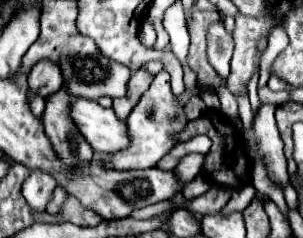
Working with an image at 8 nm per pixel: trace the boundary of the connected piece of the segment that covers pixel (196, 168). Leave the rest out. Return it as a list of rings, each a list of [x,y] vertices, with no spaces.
[[[196,153],[186,155],[186,157],[178,163],[178,167],[174,169],[176,175],[180,175],[180,181],[186,183],[186,181],[192,181],[194,177],[198,177],[198,175],[202,173],[204,159],[206,159],[206,155],[196,155]]]

